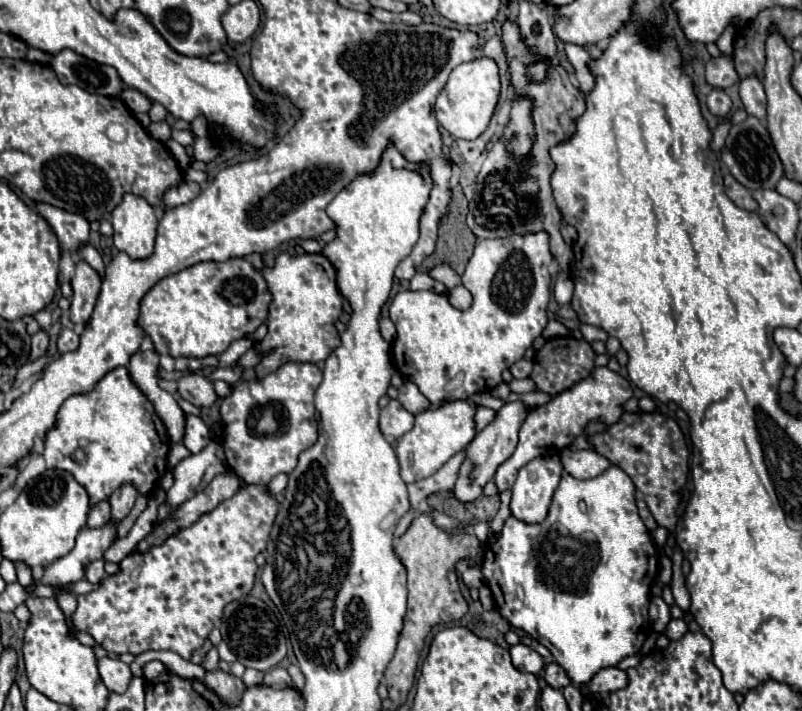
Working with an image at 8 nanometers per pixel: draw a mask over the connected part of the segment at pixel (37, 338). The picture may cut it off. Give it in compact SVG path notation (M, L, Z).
M41 329L39 333L35 333L33 335L33 341L31 341L31 355L29 355L29 361L35 361L35 359L39 359L39 357L43 357L45 355L45 351L47 351L47 345L49 345L49 337L47 337L47 333Z

